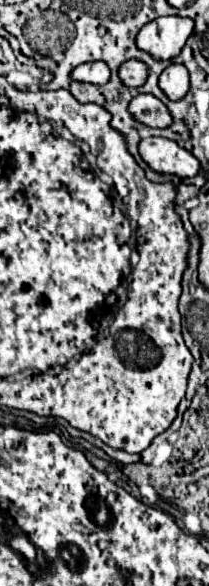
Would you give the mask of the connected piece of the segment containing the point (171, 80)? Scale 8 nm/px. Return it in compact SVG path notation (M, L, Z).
M168 65L160 79L158 79L158 87L164 91L164 95L170 99L170 101L178 101L182 99L188 89L190 89L190 81L188 81L188 71L184 65Z

